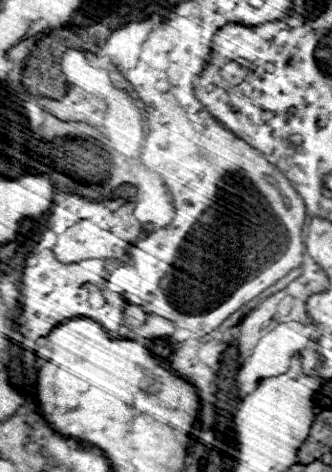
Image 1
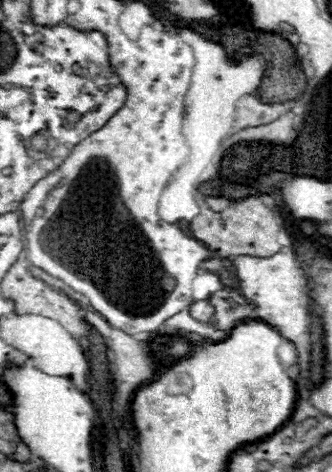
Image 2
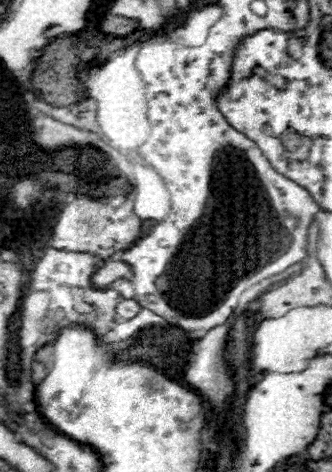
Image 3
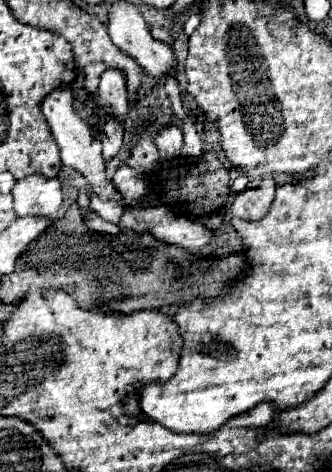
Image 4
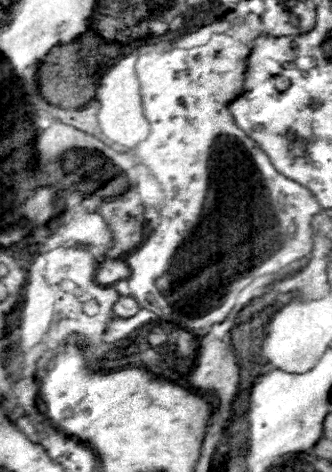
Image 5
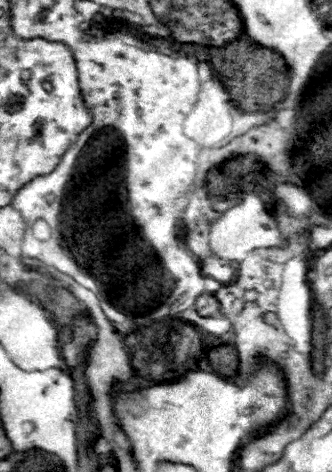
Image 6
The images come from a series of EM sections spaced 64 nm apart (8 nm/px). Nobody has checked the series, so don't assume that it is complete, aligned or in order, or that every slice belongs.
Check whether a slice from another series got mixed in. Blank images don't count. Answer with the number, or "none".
4

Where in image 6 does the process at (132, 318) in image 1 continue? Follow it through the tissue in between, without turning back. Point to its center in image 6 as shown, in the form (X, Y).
(206, 306)

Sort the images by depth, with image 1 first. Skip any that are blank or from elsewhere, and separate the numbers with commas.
1, 2, 3, 5, 6

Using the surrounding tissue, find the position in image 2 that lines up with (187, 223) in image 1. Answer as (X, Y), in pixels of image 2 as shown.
(144, 223)

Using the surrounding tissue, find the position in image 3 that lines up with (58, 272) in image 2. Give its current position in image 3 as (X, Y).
(273, 272)

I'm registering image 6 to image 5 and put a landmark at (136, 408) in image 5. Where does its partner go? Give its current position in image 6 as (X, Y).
(195, 408)

